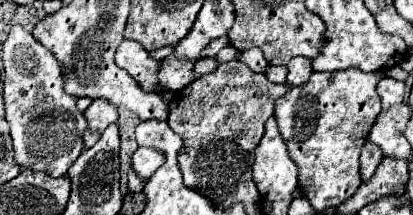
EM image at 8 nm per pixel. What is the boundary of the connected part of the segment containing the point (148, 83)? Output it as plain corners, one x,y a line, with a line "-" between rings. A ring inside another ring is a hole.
123,40
115,52
115,62
123,68
145,92
157,92
159,62
151,60
149,52
135,40

